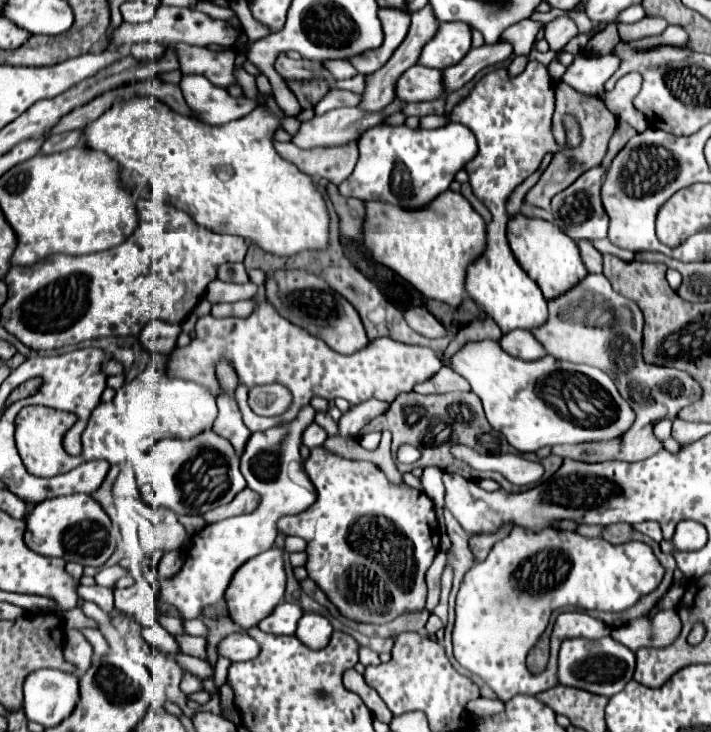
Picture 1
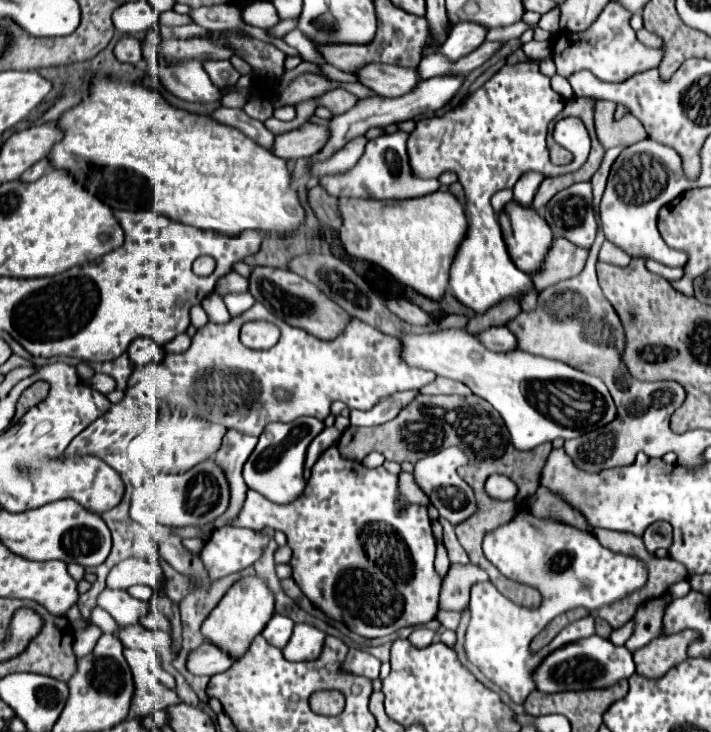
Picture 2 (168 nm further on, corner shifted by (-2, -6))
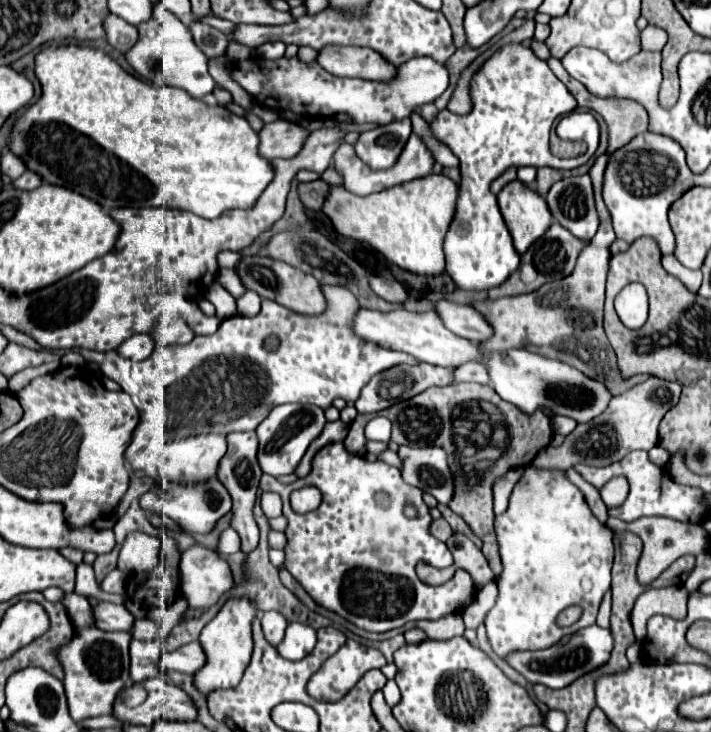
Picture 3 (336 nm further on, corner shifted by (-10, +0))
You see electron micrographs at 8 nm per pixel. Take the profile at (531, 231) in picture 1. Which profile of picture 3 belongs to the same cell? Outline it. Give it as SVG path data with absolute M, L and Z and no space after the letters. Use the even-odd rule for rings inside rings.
M520 180L510 182L498 194L498 206L518 254L524 254L552 224L546 200Z

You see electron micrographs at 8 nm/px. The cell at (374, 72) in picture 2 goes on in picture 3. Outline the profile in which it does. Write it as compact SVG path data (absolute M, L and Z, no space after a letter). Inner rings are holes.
M326 46L318 52L318 64L330 74L346 78L390 82L398 74L398 68L376 54L376 50L356 46Z

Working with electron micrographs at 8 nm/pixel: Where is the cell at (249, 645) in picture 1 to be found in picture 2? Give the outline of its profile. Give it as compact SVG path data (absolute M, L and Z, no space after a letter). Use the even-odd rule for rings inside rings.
M204 642L202 646L198 646L196 650L192 650L188 654L188 672L192 672L194 676L214 676L224 672L226 668L232 666L232 660L226 652L222 652L220 648L216 648L210 642Z

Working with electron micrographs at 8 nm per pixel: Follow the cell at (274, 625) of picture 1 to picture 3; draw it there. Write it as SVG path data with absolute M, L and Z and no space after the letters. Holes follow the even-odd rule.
M270 610L262 614L262 630L268 642L272 642L272 646L278 646L284 640L284 632L288 628L288 618L284 618L284 614Z

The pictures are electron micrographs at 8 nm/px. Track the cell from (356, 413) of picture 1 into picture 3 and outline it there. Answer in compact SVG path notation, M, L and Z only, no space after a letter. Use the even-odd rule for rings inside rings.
M420 364L420 366L394 366L386 372L376 374L362 390L360 398L356 400L356 410L360 414L376 414L380 410L386 410L394 406L396 402L414 398L416 394L424 392L426 388L432 386L448 386L452 384L452 368L440 368L440 366L430 366L430 364Z

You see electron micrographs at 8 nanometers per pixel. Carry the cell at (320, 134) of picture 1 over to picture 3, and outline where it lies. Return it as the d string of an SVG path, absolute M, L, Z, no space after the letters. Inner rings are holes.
M276 120L272 124L266 124L258 132L260 154L268 160L294 158L302 150L308 134L310 132L306 128L288 120Z

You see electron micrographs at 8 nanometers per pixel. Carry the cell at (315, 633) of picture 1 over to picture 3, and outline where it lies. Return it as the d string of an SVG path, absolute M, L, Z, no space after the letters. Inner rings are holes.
M292 622L286 630L284 640L278 644L278 652L288 660L302 660L316 646L316 630L308 624Z

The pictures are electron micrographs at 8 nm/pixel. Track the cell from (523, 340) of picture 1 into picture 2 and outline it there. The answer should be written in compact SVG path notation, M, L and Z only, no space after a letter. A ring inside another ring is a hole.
M492 326L476 334L476 338L494 352L508 352L516 348L516 338L506 326Z

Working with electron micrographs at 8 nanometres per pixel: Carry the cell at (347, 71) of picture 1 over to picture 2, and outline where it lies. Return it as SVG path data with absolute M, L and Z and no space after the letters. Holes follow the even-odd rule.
M300 30L288 32L282 40L284 40L288 46L294 46L294 48L304 56L304 60L308 60L308 62L324 62L322 56L316 52L316 48L308 42L308 38L306 38Z

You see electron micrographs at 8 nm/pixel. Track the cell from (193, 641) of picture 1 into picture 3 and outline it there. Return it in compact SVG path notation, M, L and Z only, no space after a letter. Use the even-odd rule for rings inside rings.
M102 602L94 608L94 618L96 618L96 628L100 630L130 630L134 624L134 616L124 608L116 606L112 602Z

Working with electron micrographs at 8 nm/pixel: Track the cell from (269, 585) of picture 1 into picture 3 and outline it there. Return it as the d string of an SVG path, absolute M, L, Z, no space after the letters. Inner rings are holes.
M230 598L222 610L204 626L200 634L200 644L206 652L206 664L196 672L194 682L202 694L208 694L218 688L234 688L252 656L252 622L258 616L256 602L248 598Z

